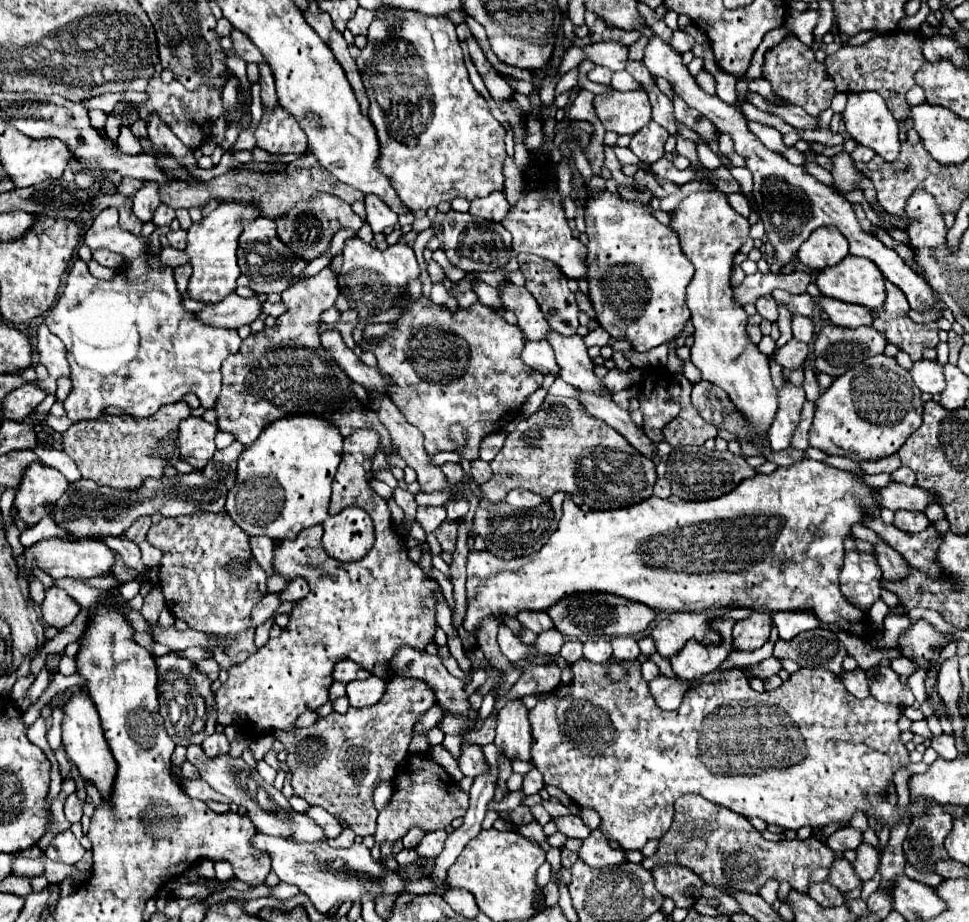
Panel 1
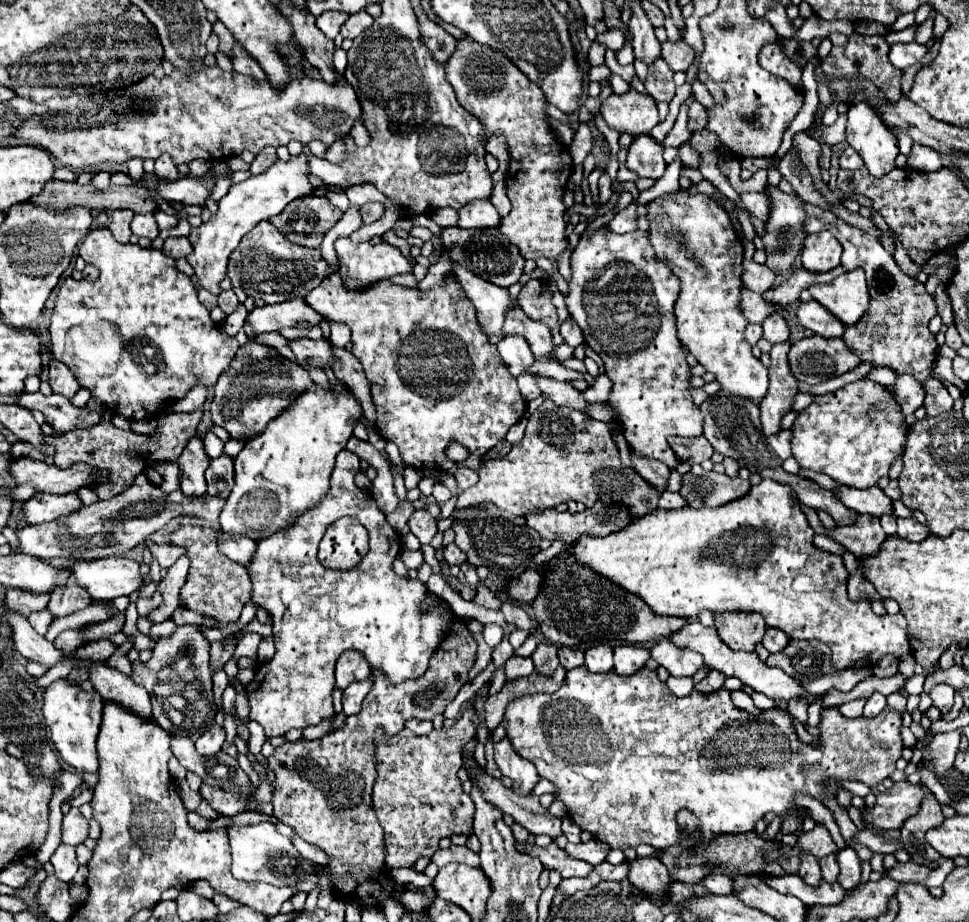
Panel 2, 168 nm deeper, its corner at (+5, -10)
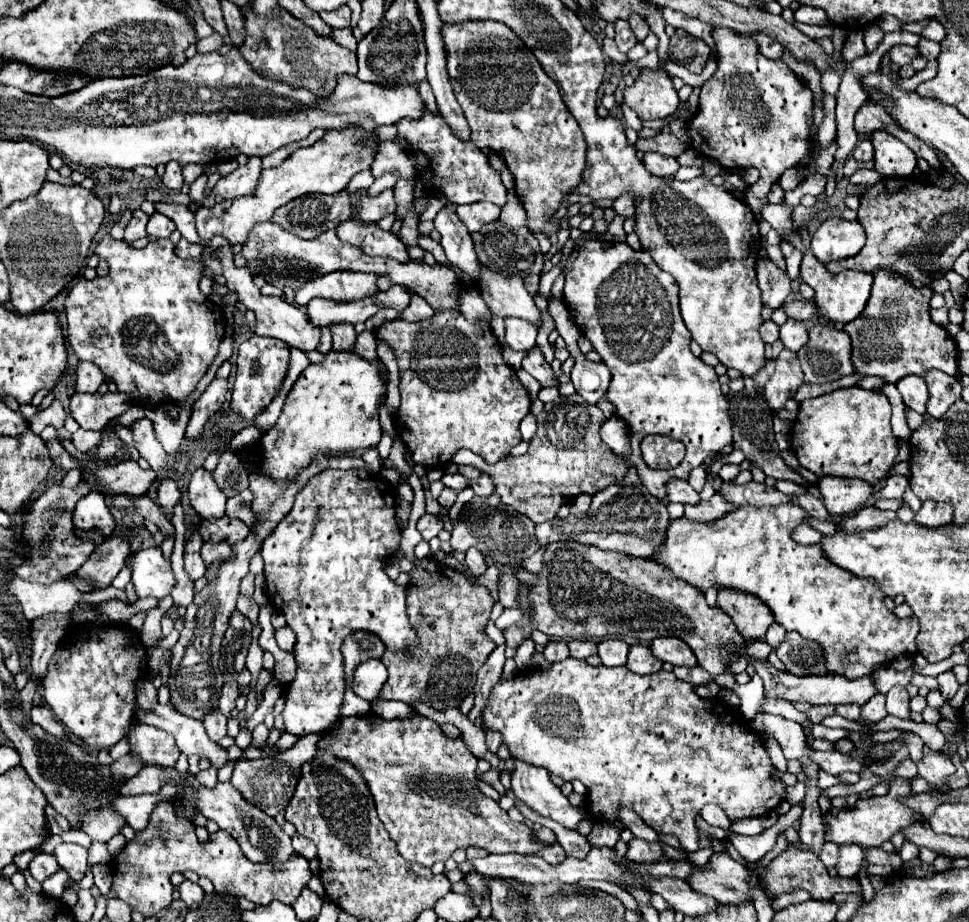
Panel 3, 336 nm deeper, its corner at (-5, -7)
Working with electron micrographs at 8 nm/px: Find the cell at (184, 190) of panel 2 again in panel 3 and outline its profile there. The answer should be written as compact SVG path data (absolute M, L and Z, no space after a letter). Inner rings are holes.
M249 157L247 165L239 167L231 175L221 177L217 181L211 197L221 195L223 199L233 199L239 195L253 195L257 189L257 181L261 177L261 171L263 171L261 157Z

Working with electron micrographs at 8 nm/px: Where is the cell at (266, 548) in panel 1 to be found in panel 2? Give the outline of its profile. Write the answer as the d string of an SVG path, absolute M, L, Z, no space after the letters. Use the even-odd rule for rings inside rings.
M221 532L221 552L225 552L225 556L235 560L237 564L249 566L253 560L255 548L257 548L257 542L249 540L247 536L225 536Z

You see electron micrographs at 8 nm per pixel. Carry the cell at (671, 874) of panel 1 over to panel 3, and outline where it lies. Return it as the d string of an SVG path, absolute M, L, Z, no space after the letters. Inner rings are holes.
M633 837L629 841L629 851L625 857L635 863L653 863L653 861L659 861L661 855L663 855L663 849L657 841L645 841L645 839Z

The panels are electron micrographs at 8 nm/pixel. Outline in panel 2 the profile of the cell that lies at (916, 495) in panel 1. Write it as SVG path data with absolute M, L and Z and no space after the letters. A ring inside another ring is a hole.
M841 486L835 492L841 496L841 500L845 500L847 508L855 508L859 514L869 514L875 518L885 514L893 516L893 500L879 486L871 486L867 490Z

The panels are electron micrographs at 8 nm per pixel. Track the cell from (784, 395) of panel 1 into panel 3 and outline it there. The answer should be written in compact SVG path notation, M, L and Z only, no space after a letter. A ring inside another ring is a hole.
M783 349L781 355L775 359L775 363L777 363L775 373L765 383L763 393L769 405L775 411L779 411L785 405L785 401L795 395L795 389L803 383L803 371L797 355L789 349Z

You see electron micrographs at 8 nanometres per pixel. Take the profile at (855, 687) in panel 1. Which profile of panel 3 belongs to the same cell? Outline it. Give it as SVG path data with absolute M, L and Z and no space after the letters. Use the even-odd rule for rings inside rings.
M837 705L835 713L841 715L841 717L845 717L845 719L855 721L855 719L859 719L859 709L861 709L859 705Z

